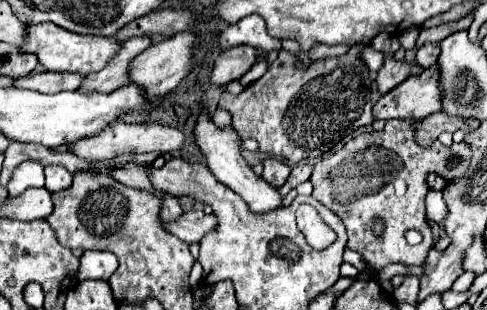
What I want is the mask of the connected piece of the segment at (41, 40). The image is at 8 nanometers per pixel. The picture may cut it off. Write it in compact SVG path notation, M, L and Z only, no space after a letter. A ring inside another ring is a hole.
M39 23L25 27L27 39L17 49L21 53L33 53L37 55L39 63L45 67L45 71L57 71L57 73L79 73L89 75L93 71L99 71L107 65L107 61L119 51L121 43L115 41L115 37L93 37L93 35L79 35L65 31L63 27L57 27L55 23Z

